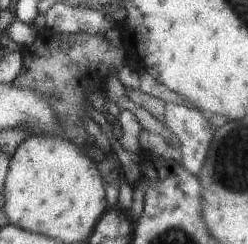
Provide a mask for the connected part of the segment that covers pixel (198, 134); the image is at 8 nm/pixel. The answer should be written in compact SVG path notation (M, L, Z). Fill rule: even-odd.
M165 103L164 109L166 127L178 137L181 145L181 166L195 176L205 159L215 129L201 112L173 103Z

